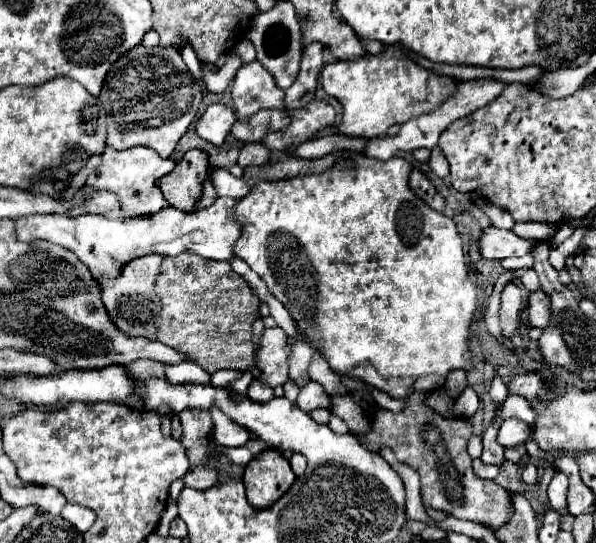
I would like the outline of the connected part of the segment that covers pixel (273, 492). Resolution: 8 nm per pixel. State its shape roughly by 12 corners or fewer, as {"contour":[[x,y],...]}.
{"contour":[[278,450],[244,470],[246,498],[268,508],[296,480]]}

